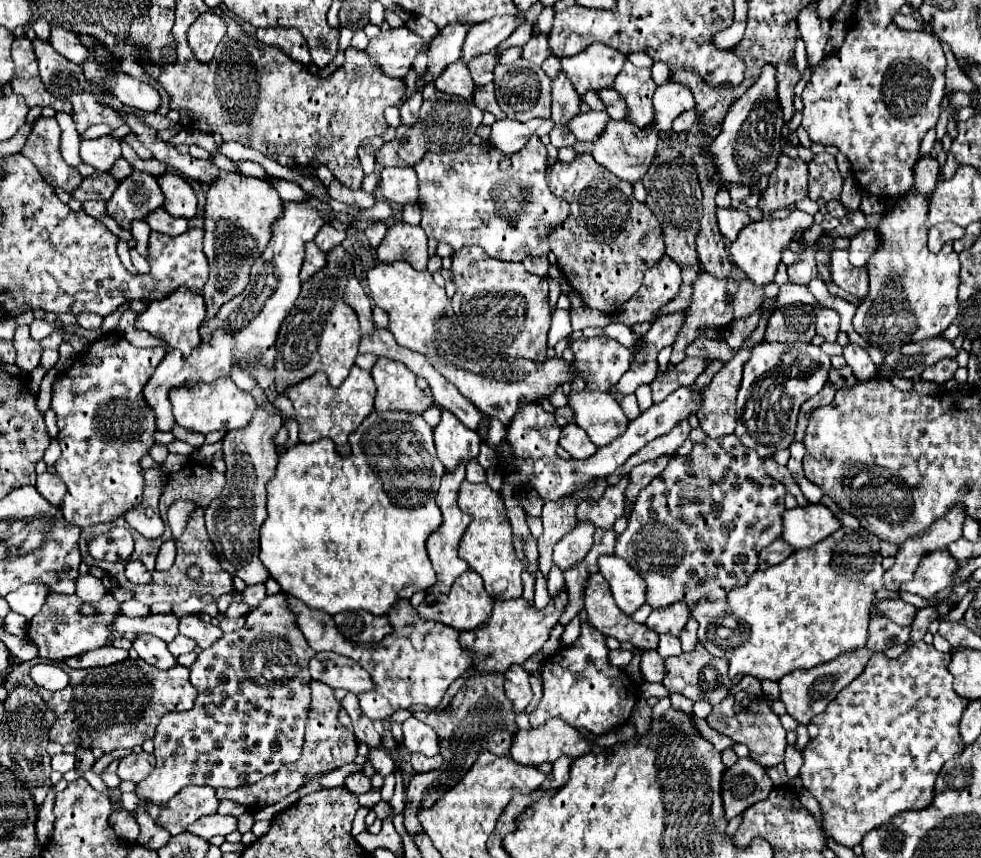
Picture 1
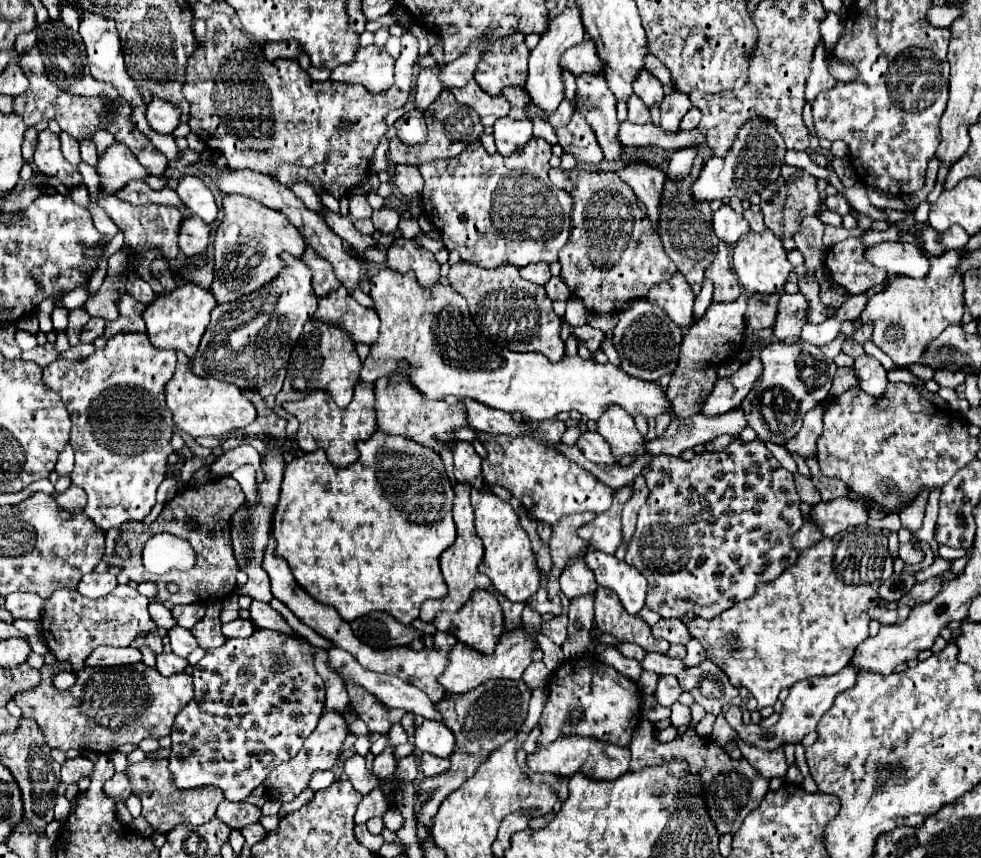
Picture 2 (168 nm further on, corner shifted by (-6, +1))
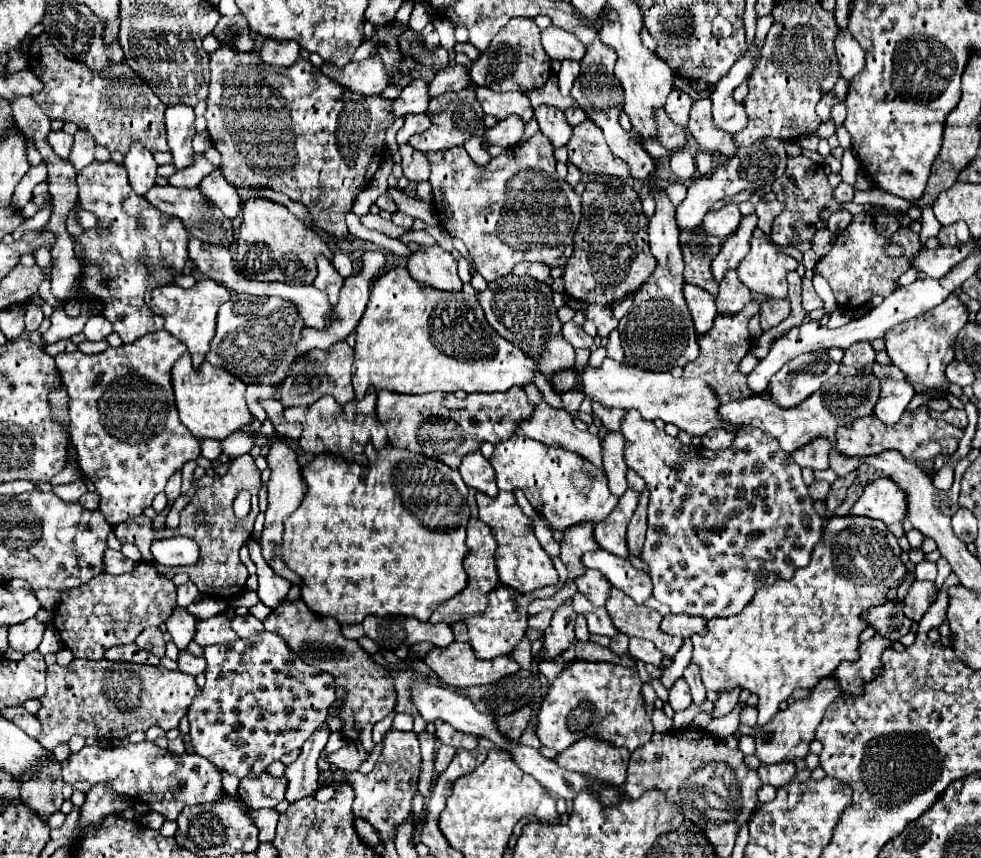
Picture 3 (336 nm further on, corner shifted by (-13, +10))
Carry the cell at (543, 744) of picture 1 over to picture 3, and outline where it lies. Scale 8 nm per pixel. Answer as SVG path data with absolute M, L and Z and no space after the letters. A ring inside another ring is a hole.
M583 737L561 751L553 761L561 769L591 775L603 783L621 785L625 783L629 751L597 737Z

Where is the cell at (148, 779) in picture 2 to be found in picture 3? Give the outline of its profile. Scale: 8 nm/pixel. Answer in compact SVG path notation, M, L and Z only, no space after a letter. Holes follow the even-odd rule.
M151 741L111 749L103 749L99 745L85 745L81 751L71 753L61 765L63 781L71 783L73 789L87 793L95 783L107 781L117 793L125 793L135 801L147 803L153 811L161 813L169 821L175 821L181 809L187 805L219 803L223 797L221 773L215 767L209 767L205 759L191 753L173 755Z

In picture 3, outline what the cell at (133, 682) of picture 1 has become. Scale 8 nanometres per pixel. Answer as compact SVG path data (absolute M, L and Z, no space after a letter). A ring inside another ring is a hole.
M73 659L67 667L51 665L47 669L47 693L39 699L41 707L35 713L41 721L43 731L37 735L37 741L45 749L53 749L59 743L67 743L71 735L95 737L95 739L125 739L135 731L147 731L153 725L161 729L177 729L181 717L187 713L189 703L199 693L199 685L193 675L171 671L165 667L151 667L127 661L89 661L89 659Z

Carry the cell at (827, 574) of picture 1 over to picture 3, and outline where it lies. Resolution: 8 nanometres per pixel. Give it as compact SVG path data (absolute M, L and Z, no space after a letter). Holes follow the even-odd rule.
M835 517L825 525L825 533L813 549L807 567L797 569L789 581L781 579L757 591L741 613L709 619L707 635L691 637L691 661L701 665L701 679L705 689L731 691L733 687L743 687L751 693L757 693L757 723L765 725L773 713L779 711L779 703L785 701L793 689L815 687L815 683L821 677L831 675L841 661L855 661L859 657L859 635L867 629L867 621L861 617L861 613L871 605L885 603L889 583L903 577L905 573L907 567L901 561L901 547L885 523L873 521L869 517Z

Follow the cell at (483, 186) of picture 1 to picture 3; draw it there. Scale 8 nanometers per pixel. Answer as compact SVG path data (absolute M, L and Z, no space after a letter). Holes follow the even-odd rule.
M537 131L525 143L509 147L505 153L493 157L483 167L469 157L465 147L429 151L427 159L431 163L429 183L433 187L433 203L439 221L449 231L449 235L459 237L465 243L469 255L477 265L477 271L485 277L485 281L493 281L511 273L511 269L521 261L541 261L549 267L563 267L567 263L571 255L573 235L583 215L581 197L567 181L557 177L553 145L549 143L547 135Z

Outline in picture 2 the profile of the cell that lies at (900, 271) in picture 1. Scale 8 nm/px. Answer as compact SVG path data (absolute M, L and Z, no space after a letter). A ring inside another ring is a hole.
M956 250L952 252L944 252L940 258L934 258L930 254L926 254L930 260L930 274L924 280L914 280L908 276L896 276L890 278L890 284L884 292L870 296L866 308L860 314L860 320L864 324L874 324L874 334L872 334L872 342L886 352L892 362L898 368L908 368L914 364L922 362L922 352L926 352L930 340L936 340L948 326L952 324L962 324L962 314L964 314L964 298L962 298L962 276L958 272L958 264L960 264L960 254Z

